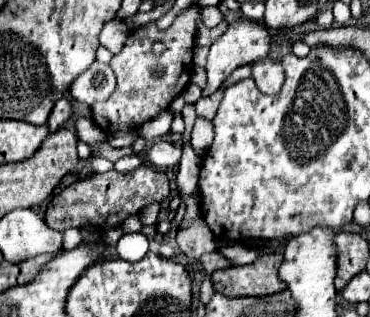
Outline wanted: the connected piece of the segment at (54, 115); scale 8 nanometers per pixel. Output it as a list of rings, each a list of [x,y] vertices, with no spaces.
[[[61,98],[57,100],[57,104],[53,106],[51,114],[49,114],[49,120],[47,120],[47,126],[49,126],[49,132],[55,132],[59,126],[63,126],[63,122],[71,116],[71,104],[67,98]]]

